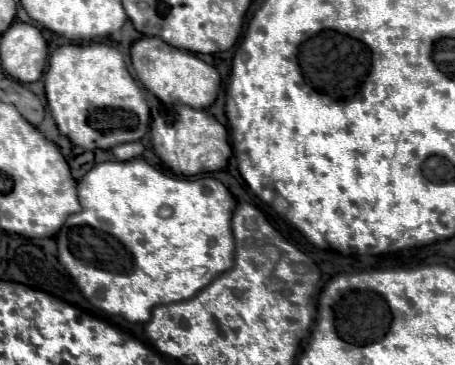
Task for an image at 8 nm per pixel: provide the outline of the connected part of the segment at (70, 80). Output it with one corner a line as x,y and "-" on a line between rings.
85,43
85,45
63,45
51,55
44,72
44,89
47,106
59,131
69,137
73,145
87,151
113,149
117,143
131,143
145,137
149,129
149,107
141,95
141,88
125,67
123,55
105,43

